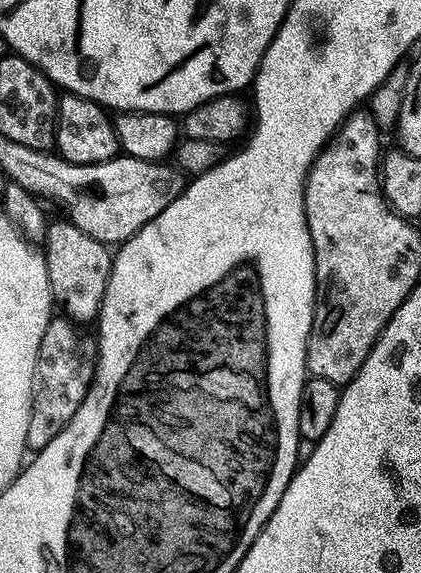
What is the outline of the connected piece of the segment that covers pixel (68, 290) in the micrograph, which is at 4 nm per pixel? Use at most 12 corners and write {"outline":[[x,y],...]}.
{"outline":[[68,219],[48,226],[54,302],[98,320],[114,254]]}

